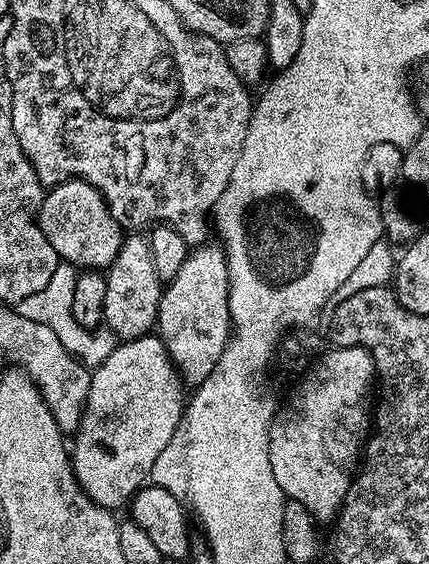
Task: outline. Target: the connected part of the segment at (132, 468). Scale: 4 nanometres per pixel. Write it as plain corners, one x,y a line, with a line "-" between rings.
150,333
138,339
126,339
118,342
112,353
92,368
89,376
89,400
85,402
85,416
81,418
71,439
71,458
77,484
101,507
118,509
130,502
133,496
146,486
151,465
155,457
163,453
167,441
181,423
183,404
187,395
181,392
183,380
173,364
165,342
156,334

